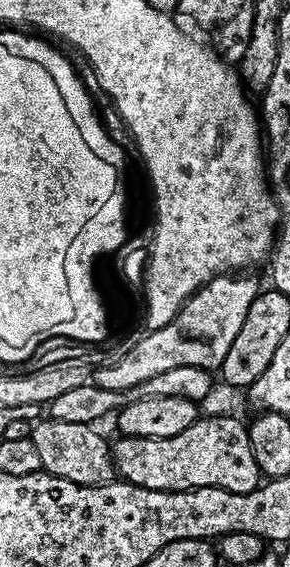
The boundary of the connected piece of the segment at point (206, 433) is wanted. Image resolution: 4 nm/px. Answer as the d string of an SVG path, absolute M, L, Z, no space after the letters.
M234 416L199 418L188 430L172 434L172 438L119 435L117 439L112 444L114 470L128 484L161 492L190 492L193 488L251 492L260 484L247 425Z

